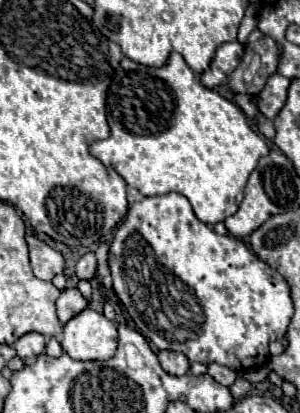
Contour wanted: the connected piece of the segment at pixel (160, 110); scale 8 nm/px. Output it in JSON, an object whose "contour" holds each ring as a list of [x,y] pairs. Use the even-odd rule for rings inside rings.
{"contour":[[[172,53],[166,61],[166,65],[162,67],[146,67],[146,65],[140,65],[128,57],[124,57],[120,61],[120,67],[116,69],[114,73],[114,79],[110,83],[110,89],[108,89],[108,99],[106,99],[106,117],[108,117],[108,125],[110,125],[110,137],[104,139],[104,141],[96,141],[90,145],[90,153],[100,159],[106,167],[114,167],[118,171],[118,175],[130,185],[130,187],[136,187],[142,195],[164,195],[164,193],[170,193],[170,191],[176,191],[176,193],[182,193],[184,197],[188,197],[188,201],[192,203],[192,209],[196,213],[196,217],[202,221],[202,223],[208,223],[208,225],[214,225],[218,221],[224,221],[228,215],[236,213],[242,199],[244,199],[244,185],[248,183],[248,177],[250,173],[254,171],[254,167],[258,165],[258,159],[264,157],[268,153],[268,147],[264,143],[262,137],[258,137],[246,123],[246,117],[242,113],[242,109],[238,105],[234,105],[232,101],[224,99],[220,93],[204,87],[196,75],[192,73],[192,69],[186,65],[184,57],[178,55],[178,53]]]}

